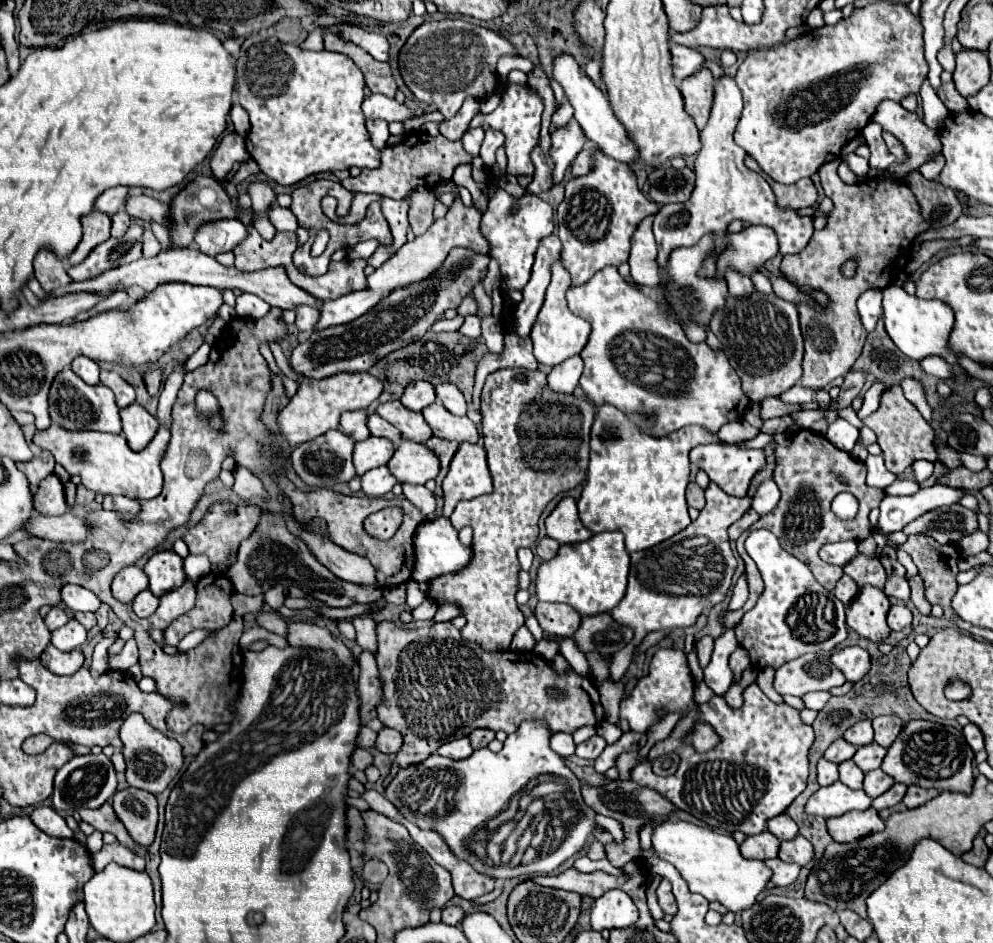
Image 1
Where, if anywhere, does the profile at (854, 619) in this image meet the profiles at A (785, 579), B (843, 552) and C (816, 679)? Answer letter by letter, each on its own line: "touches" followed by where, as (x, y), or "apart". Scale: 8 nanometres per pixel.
A: touches (845, 618)
B: apart
C: apart

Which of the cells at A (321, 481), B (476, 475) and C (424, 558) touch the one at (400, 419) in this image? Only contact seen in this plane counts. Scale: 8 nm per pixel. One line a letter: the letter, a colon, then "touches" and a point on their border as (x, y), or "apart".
A: apart
B: apart
C: apart

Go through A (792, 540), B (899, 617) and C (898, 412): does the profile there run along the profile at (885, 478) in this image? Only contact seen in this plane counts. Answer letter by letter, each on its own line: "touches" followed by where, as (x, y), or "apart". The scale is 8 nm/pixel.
A: touches (866, 480)
B: apart
C: touches (886, 466)

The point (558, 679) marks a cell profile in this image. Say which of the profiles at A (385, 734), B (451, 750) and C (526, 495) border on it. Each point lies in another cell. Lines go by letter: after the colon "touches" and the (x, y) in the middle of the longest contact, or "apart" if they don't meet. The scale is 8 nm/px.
A: touches (399, 732)
B: touches (450, 740)
C: touches (480, 646)

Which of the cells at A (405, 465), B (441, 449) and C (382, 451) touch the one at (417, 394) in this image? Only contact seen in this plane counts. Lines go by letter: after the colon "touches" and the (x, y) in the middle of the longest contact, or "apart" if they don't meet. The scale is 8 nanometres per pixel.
A: apart
B: apart
C: apart

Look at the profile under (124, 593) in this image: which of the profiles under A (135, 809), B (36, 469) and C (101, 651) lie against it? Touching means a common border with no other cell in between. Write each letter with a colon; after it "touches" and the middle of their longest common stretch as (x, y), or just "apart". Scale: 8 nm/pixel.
A: apart
B: apart
C: apart

